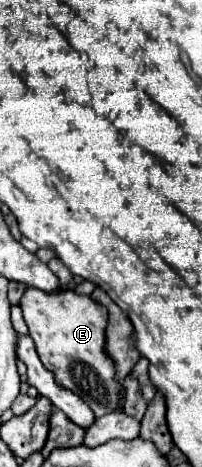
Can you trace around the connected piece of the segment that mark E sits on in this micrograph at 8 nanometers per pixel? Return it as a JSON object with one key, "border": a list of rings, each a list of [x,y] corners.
{"border":[[[27,289],[21,301],[29,335],[41,357],[41,363],[55,375],[55,381],[79,395],[95,417],[113,413],[121,405],[121,383],[115,381],[115,365],[103,353],[103,329],[107,327],[107,309],[87,295],[73,291],[43,293]]]}

